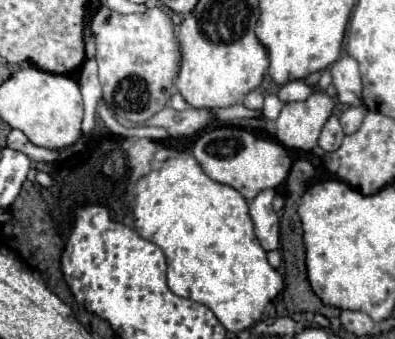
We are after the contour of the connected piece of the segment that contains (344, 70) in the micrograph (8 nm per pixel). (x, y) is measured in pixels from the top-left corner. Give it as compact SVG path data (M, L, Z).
M351 56L339 58L331 66L333 86L337 88L337 100L347 106L359 106L361 104L361 76L359 66Z

